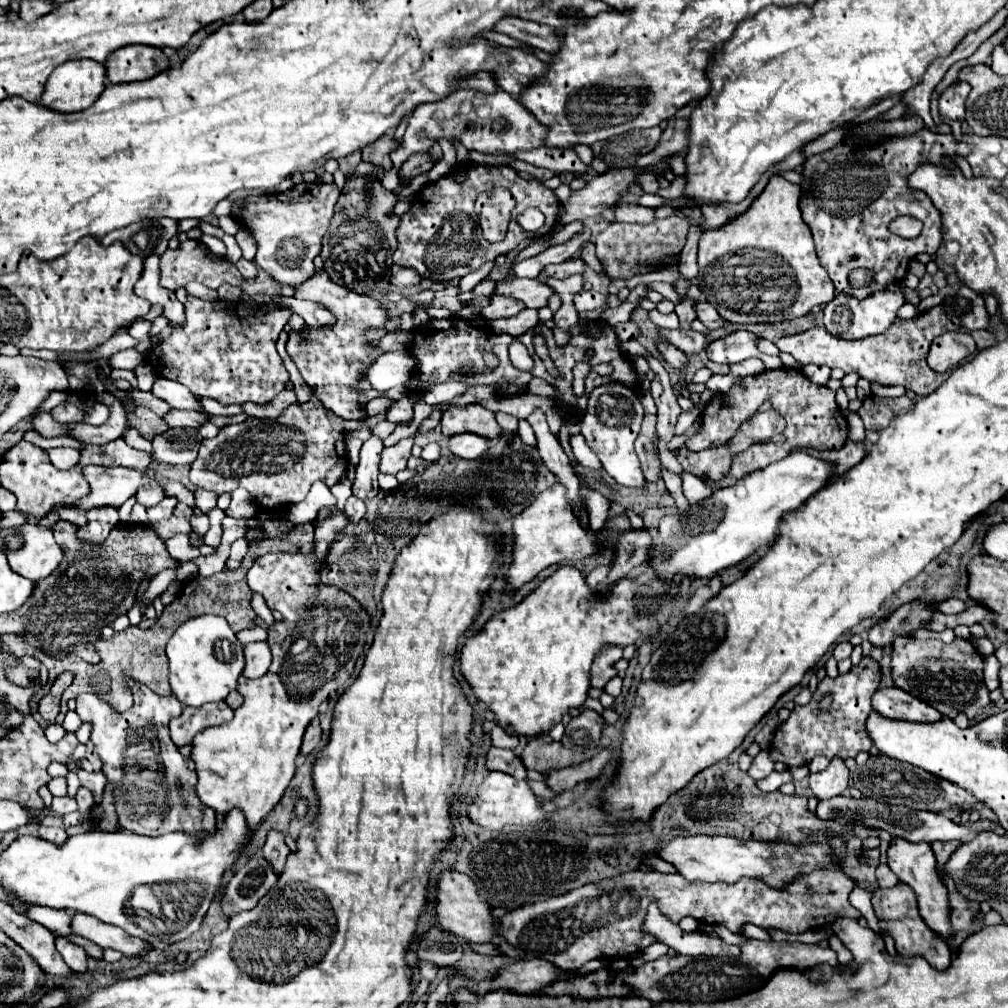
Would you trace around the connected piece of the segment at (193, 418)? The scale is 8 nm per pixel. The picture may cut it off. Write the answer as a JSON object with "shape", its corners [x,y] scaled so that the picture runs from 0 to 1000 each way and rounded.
{"shape":[[[170,408],[164,416],[164,420],[168,424],[191,424],[197,426],[201,420],[205,420],[205,414],[201,414],[199,410],[193,408]]]}

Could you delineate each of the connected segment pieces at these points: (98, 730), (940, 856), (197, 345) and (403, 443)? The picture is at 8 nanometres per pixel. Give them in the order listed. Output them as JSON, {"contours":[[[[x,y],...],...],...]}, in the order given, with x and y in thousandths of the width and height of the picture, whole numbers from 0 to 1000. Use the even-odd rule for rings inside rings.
{"contours":[[[[128,676],[128,684],[132,688],[132,701],[122,707],[90,688],[78,689],[74,703],[78,711],[92,721],[90,735],[100,749],[100,765],[106,777],[112,779],[118,820],[150,830],[174,824],[197,826],[199,822],[213,822],[215,807],[201,801],[193,789],[193,759],[176,745],[176,739],[168,731],[168,715],[180,709],[182,699],[172,689],[154,689],[136,676]]],[[[928,834],[924,836],[924,840],[930,850],[930,856],[938,856],[943,850],[943,846],[947,844],[947,834]]],[[[191,293],[186,295],[184,301],[184,320],[182,324],[176,324],[166,336],[156,338],[150,348],[144,352],[144,360],[148,360],[158,374],[178,378],[186,382],[193,392],[207,394],[217,398],[219,402],[229,400],[267,400],[277,388],[283,386],[283,380],[287,378],[287,370],[275,350],[275,336],[281,324],[285,322],[289,314],[287,307],[277,305],[271,299],[201,299]],[[265,316],[275,316],[275,326],[265,320]]],[[[404,434],[404,436],[398,436],[394,441],[380,445],[378,457],[376,457],[376,467],[384,469],[384,471],[392,471],[398,465],[402,465],[404,455],[408,451],[408,443],[410,443],[410,434]]]]}

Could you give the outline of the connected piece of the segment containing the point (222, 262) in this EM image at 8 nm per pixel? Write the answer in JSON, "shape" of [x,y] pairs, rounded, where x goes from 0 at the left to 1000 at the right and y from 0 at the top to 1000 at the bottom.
{"shape":[[[184,237],[176,247],[166,247],[160,253],[160,281],[162,281],[162,285],[176,289],[178,285],[182,285],[188,279],[195,279],[195,281],[201,281],[209,287],[217,287],[217,283],[221,283],[221,281],[239,285],[241,275],[235,271],[235,265],[229,259],[209,251],[201,239]]]}

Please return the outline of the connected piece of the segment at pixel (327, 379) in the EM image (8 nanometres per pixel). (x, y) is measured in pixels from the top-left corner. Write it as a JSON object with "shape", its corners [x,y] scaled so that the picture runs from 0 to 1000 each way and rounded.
{"shape":[[[316,267],[311,275],[307,275],[303,281],[293,283],[291,287],[293,287],[293,295],[314,299],[322,303],[326,309],[330,309],[334,313],[334,322],[328,326],[303,324],[301,328],[289,328],[285,338],[287,354],[293,358],[299,374],[311,386],[313,394],[324,406],[332,408],[332,412],[336,412],[338,416],[358,416],[362,408],[354,400],[356,390],[348,388],[346,380],[360,376],[366,358],[378,352],[378,348],[366,346],[366,340],[360,336],[360,330],[366,324],[380,324],[380,320],[384,318],[384,311],[380,309],[376,299],[362,293],[354,293],[344,285],[330,281],[320,267]]]}

